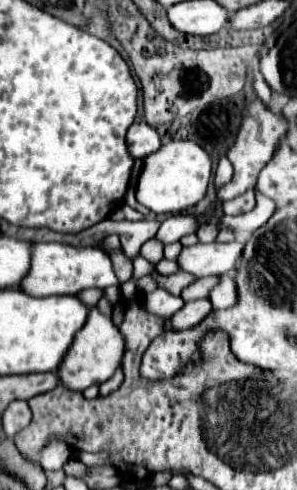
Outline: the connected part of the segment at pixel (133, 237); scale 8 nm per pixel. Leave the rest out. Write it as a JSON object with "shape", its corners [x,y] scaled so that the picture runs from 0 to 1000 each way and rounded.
{"shape":[[[364,445],[364,449],[343,449],[337,457],[296,465],[290,482],[303,482],[303,490],[316,490],[316,502],[323,502],[330,490],[343,490],[364,478],[391,473],[404,484],[404,494],[411,494],[411,514],[424,514],[424,522],[438,531],[451,531],[471,518],[471,502],[498,486],[525,482],[525,469],[532,469],[532,449],[519,449],[519,445],[512,449],[492,445],[492,449],[458,453],[428,449],[384,451]]]}

